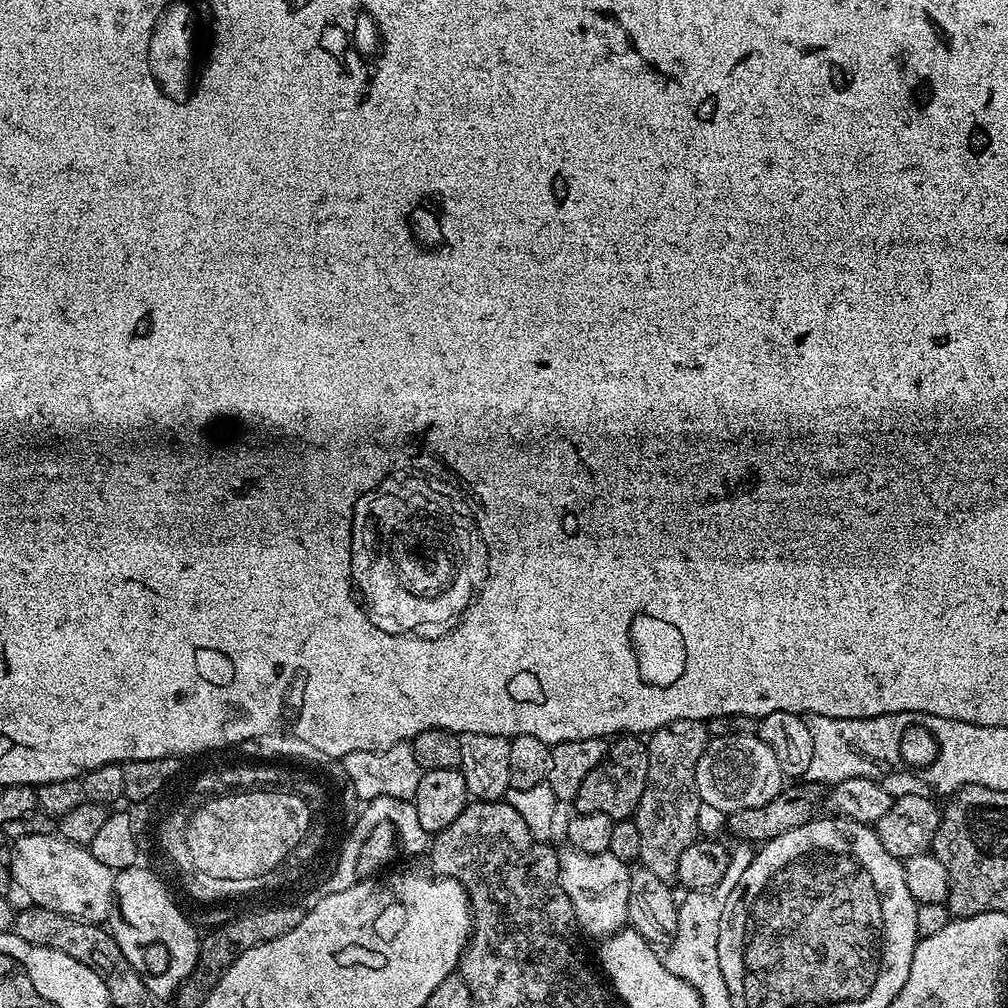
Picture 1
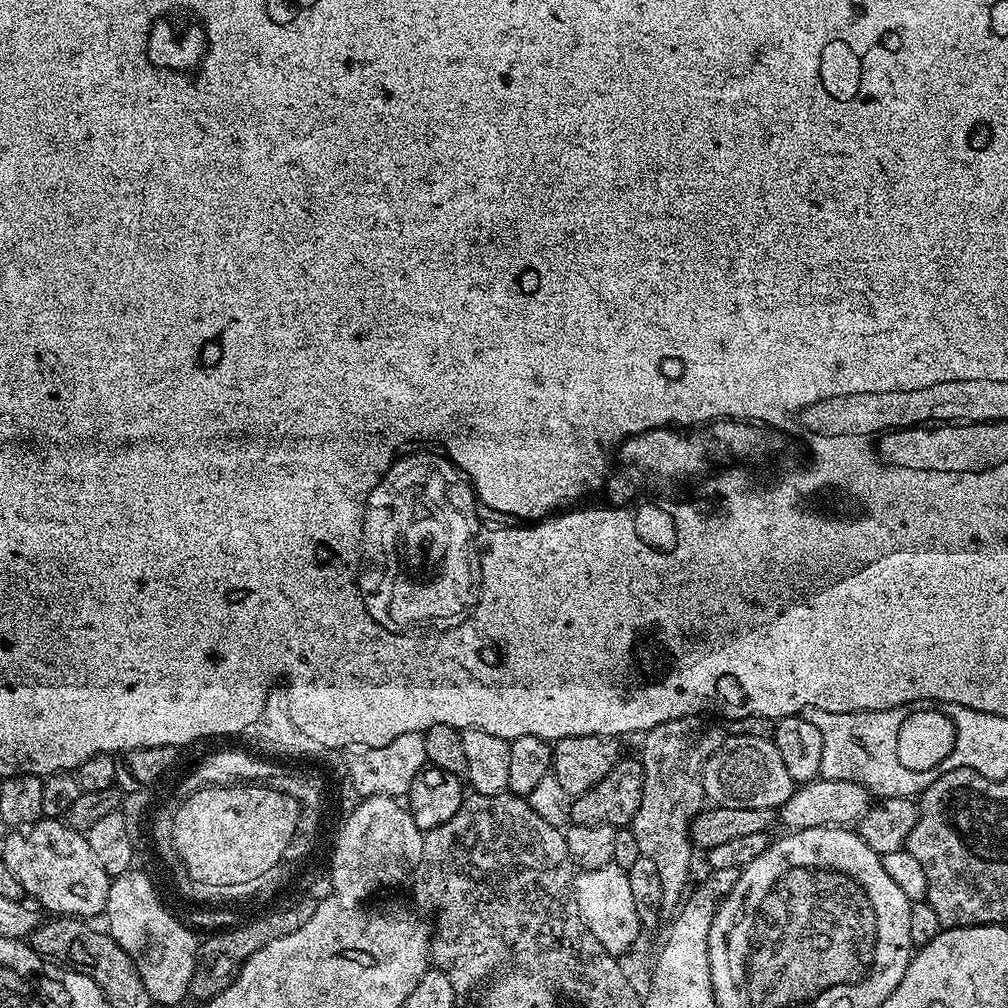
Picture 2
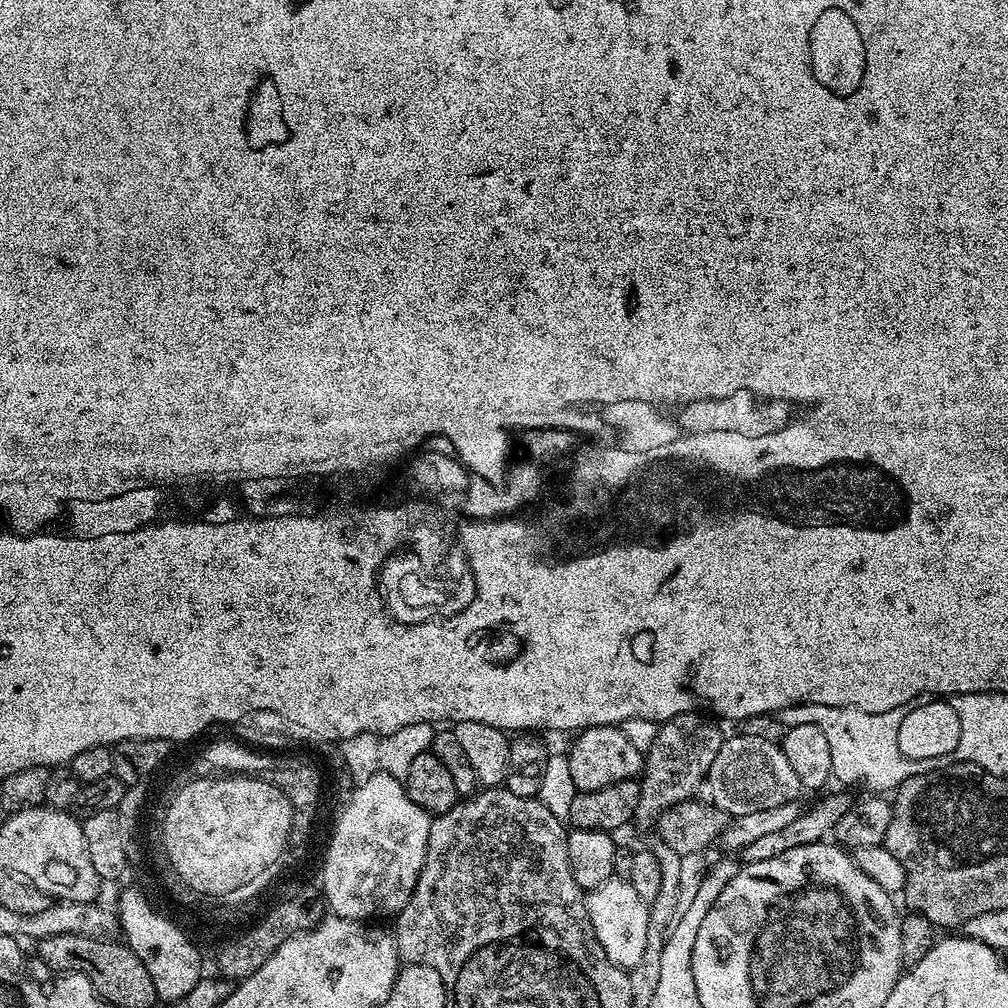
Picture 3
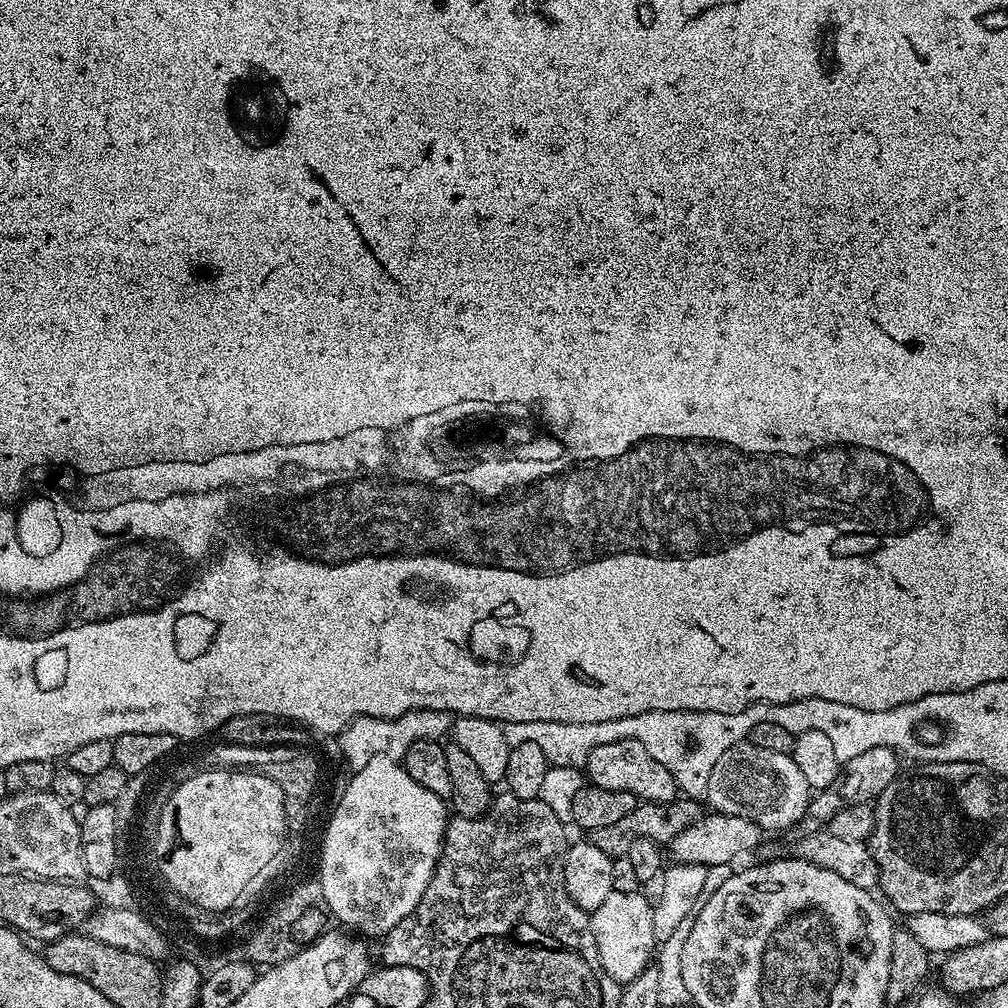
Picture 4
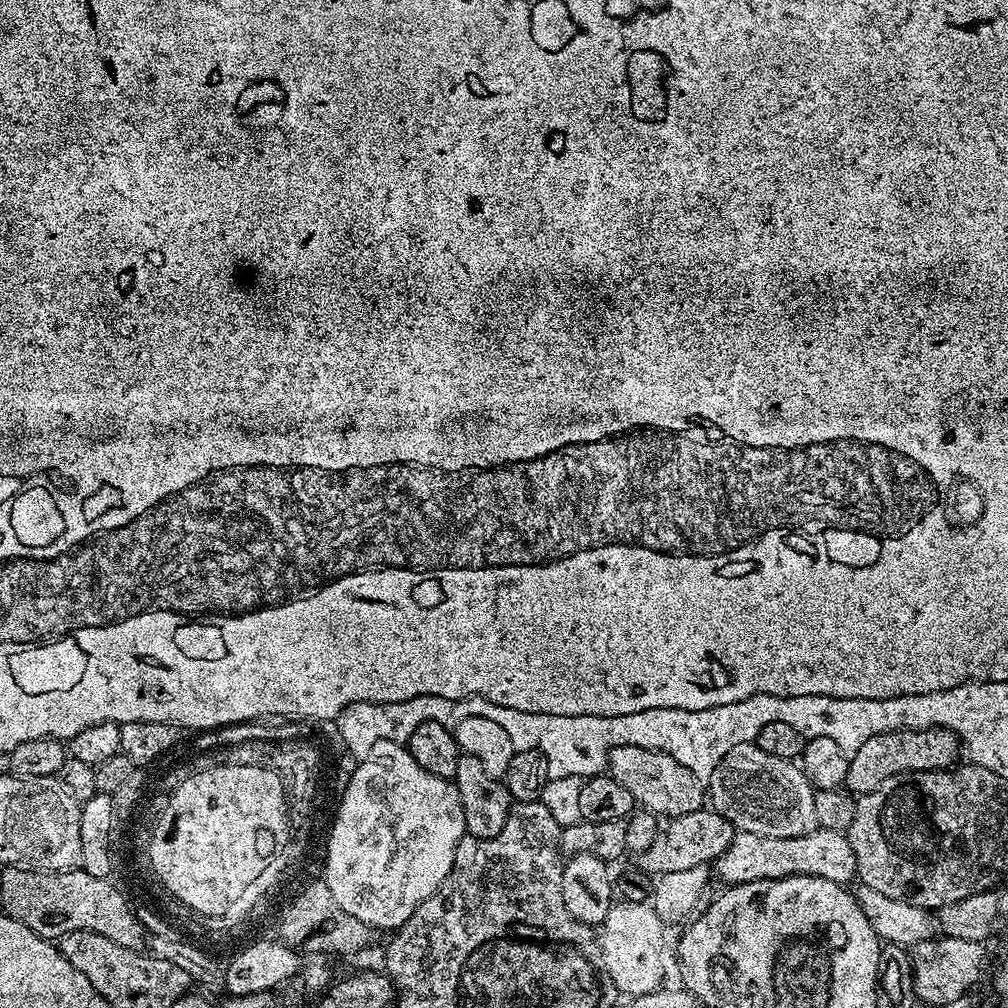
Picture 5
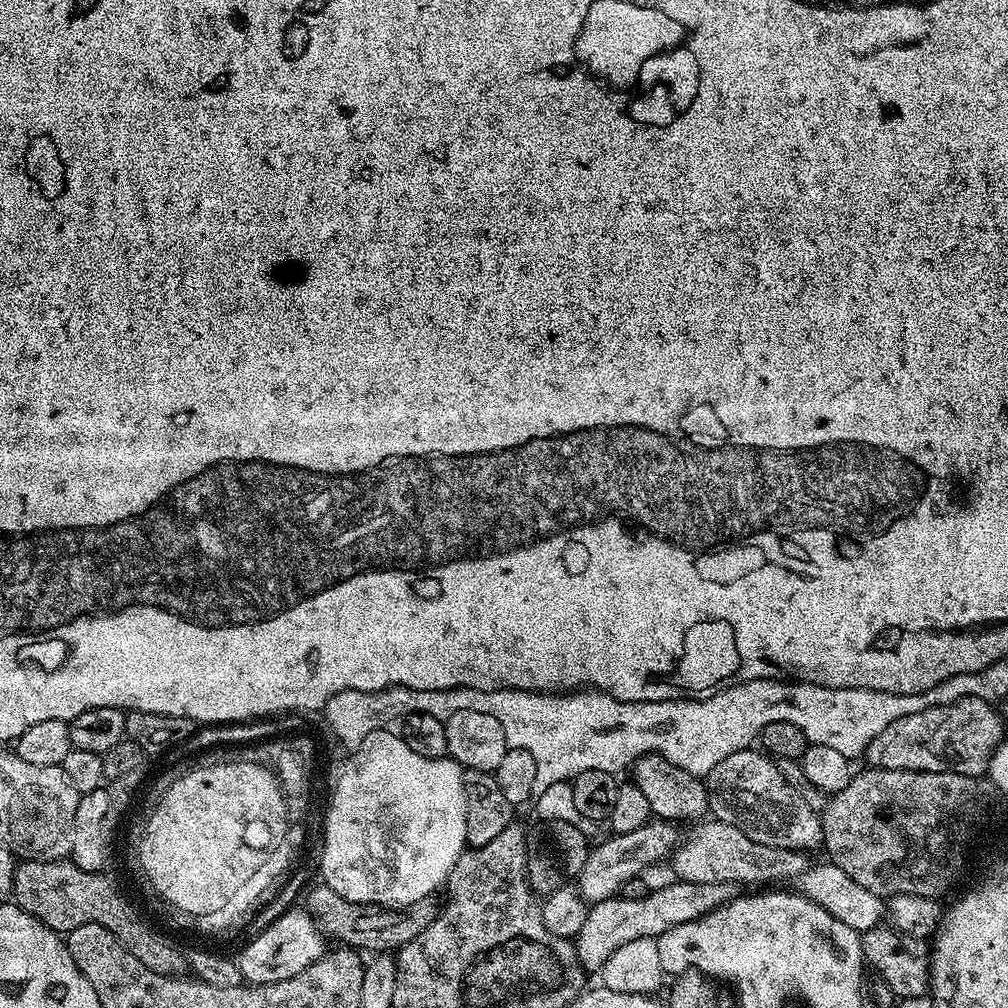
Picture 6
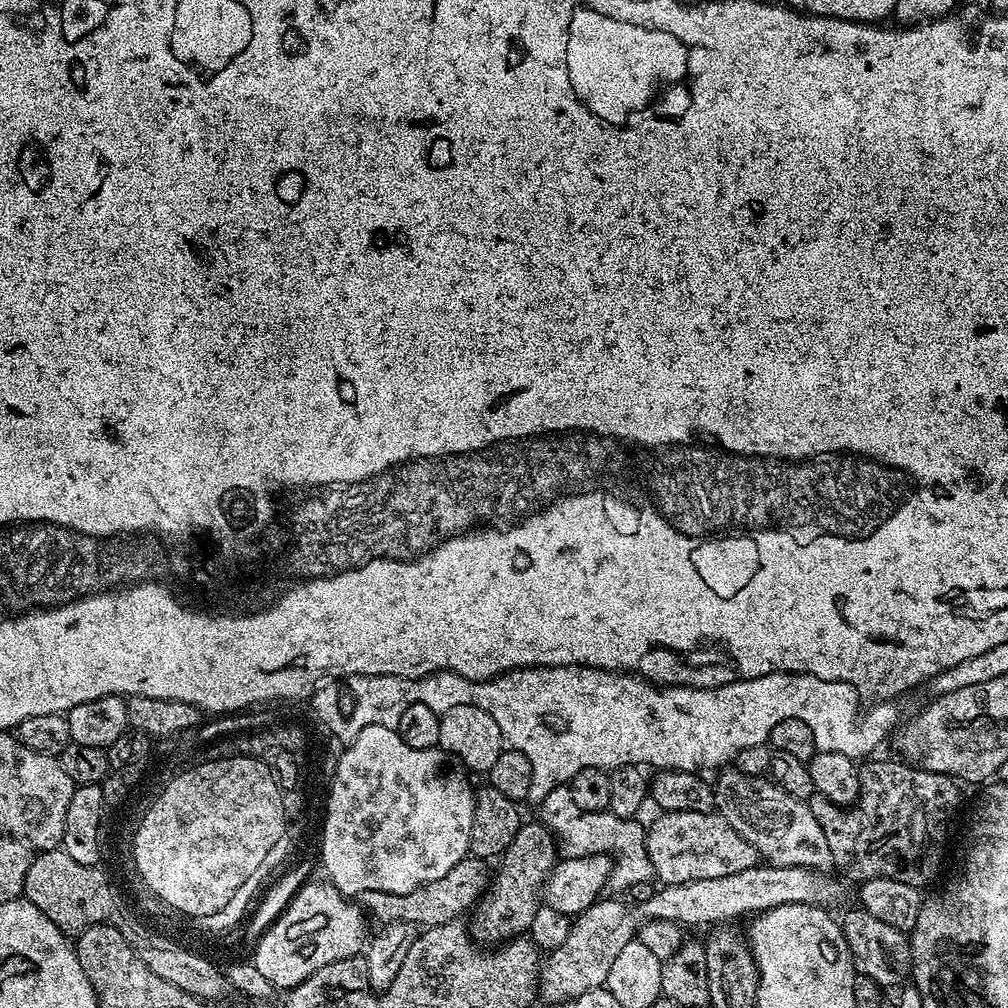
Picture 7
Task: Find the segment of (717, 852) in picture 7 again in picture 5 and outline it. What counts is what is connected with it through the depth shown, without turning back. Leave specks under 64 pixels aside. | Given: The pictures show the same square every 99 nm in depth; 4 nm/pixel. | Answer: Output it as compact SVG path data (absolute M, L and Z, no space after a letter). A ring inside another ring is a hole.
M817 826L814 831L798 838L770 838L769 836L759 836L749 832L737 831L733 835L730 846L721 856L714 861L714 876L720 880L725 880L725 885L745 884L746 882L758 882L759 880L777 880L787 876L813 876L814 878L826 878L830 882L838 882L847 885L848 880L855 881L856 859L854 852L850 850L847 835L843 832L826 830Z

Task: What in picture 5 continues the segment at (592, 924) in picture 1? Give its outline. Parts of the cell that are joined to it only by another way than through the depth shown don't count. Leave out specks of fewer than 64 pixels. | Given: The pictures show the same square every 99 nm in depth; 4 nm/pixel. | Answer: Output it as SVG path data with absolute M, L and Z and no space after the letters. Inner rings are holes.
M613 903L609 908L603 924L598 928L598 943L600 946L600 963L605 977L612 979L612 984L620 992L625 992L625 997L631 998L650 994L661 987L660 979L664 976L664 925L665 921L656 912L651 903L626 904Z

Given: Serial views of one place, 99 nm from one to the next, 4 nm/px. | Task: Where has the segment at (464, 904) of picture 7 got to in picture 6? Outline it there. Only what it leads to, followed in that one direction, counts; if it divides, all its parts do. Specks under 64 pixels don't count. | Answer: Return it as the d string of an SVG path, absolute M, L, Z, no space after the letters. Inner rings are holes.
M323 882L317 884L317 888L308 896L307 911L320 925L320 931L325 937L332 939L333 936L337 945L353 950L365 948L366 951L372 952L371 954L388 954L399 950L414 938L418 938L418 934L422 934L422 930L426 930L426 926L434 922L438 911L438 904L436 905L435 899L432 898L419 900L409 904L407 908L369 906L355 904L342 898L342 894L334 894L334 890L330 890Z

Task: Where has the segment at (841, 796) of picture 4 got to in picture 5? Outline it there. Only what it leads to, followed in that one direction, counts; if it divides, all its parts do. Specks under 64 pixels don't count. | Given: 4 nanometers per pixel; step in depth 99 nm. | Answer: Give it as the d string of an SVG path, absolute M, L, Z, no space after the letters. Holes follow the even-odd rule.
M944 728L900 729L874 735L849 757L845 789L856 796L873 792L886 778L917 772L947 771L957 763L960 743Z

